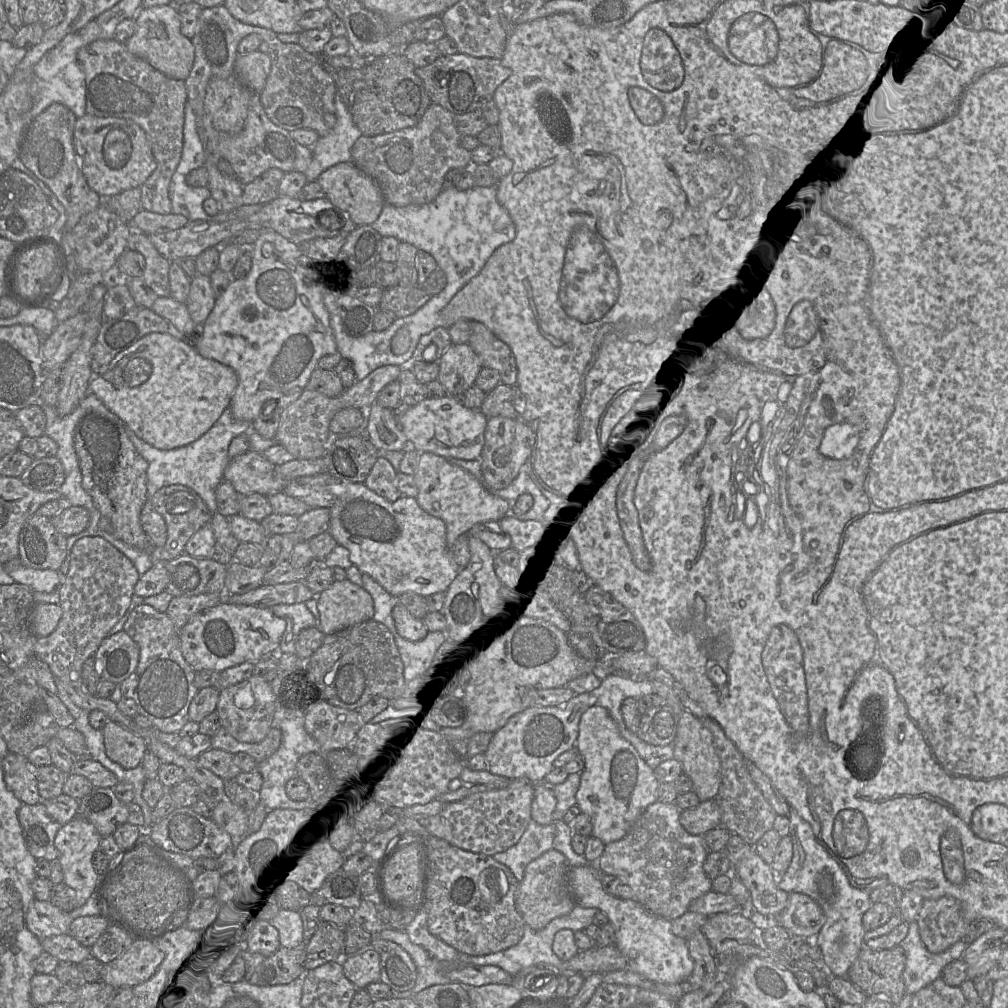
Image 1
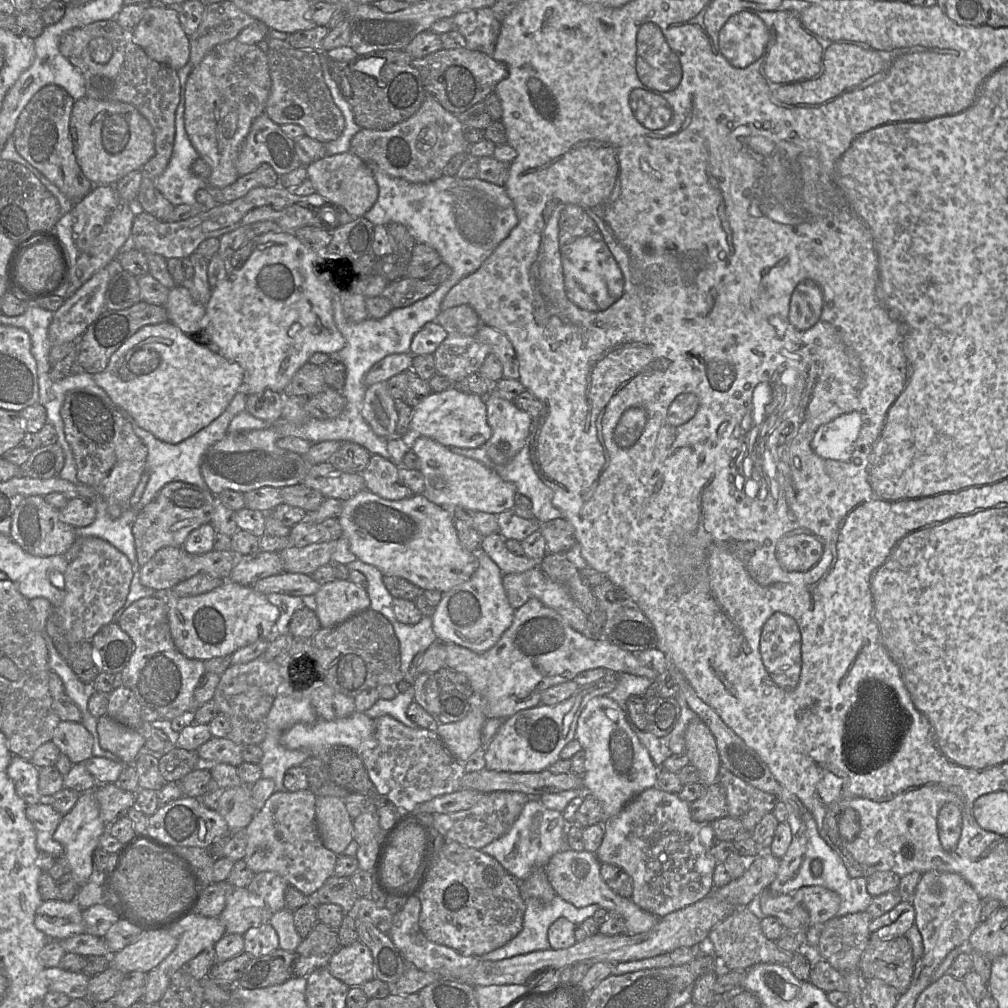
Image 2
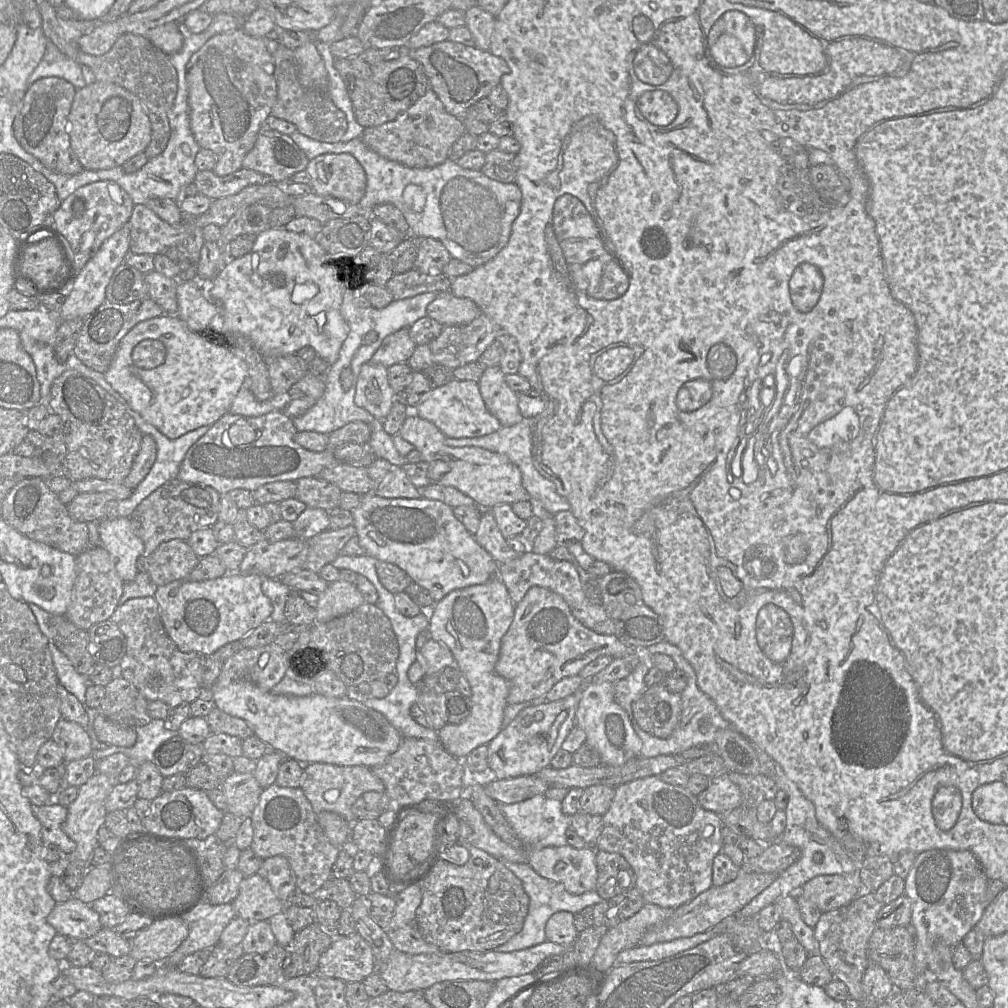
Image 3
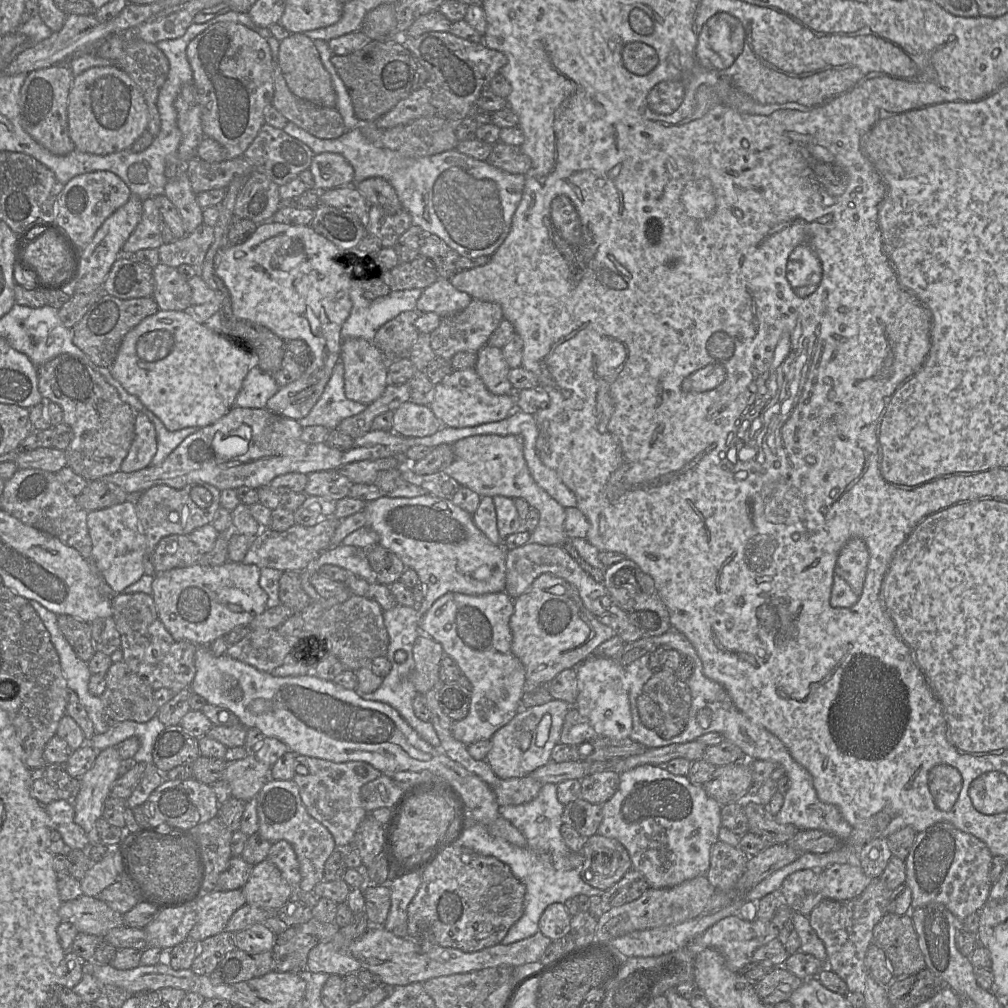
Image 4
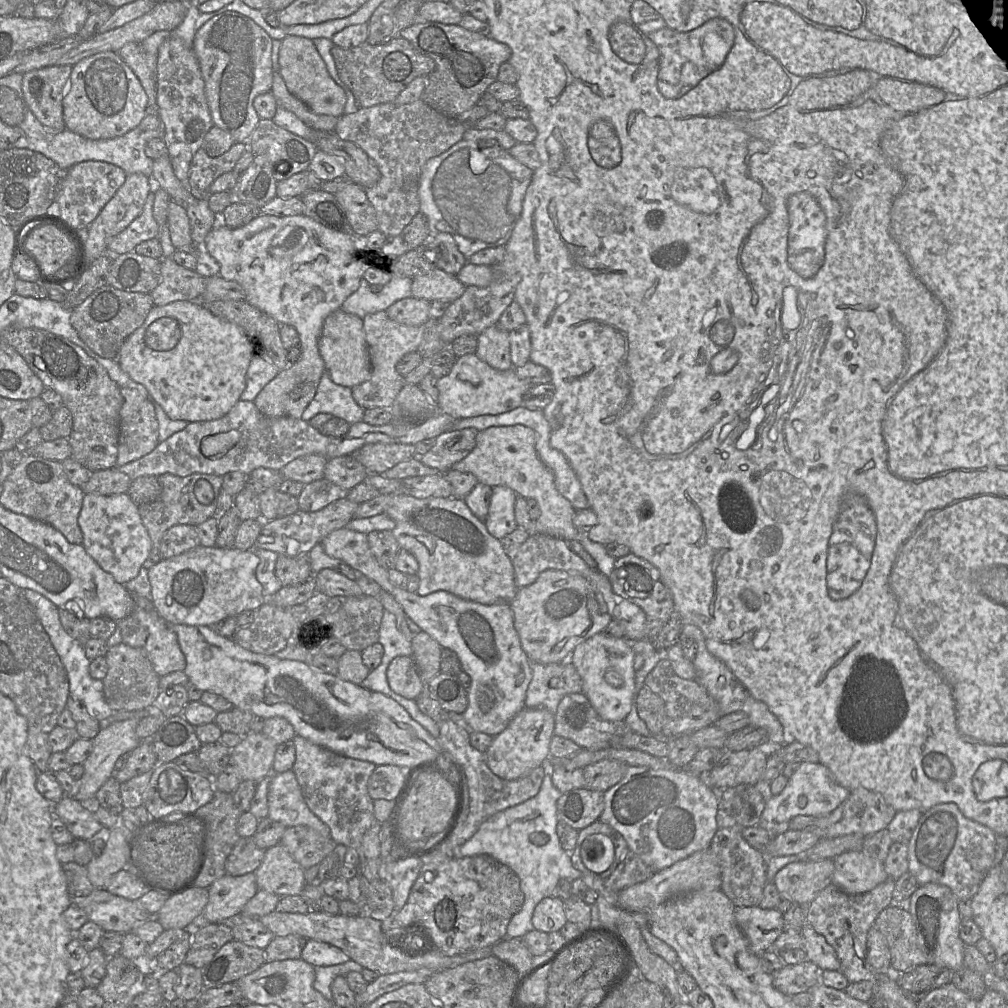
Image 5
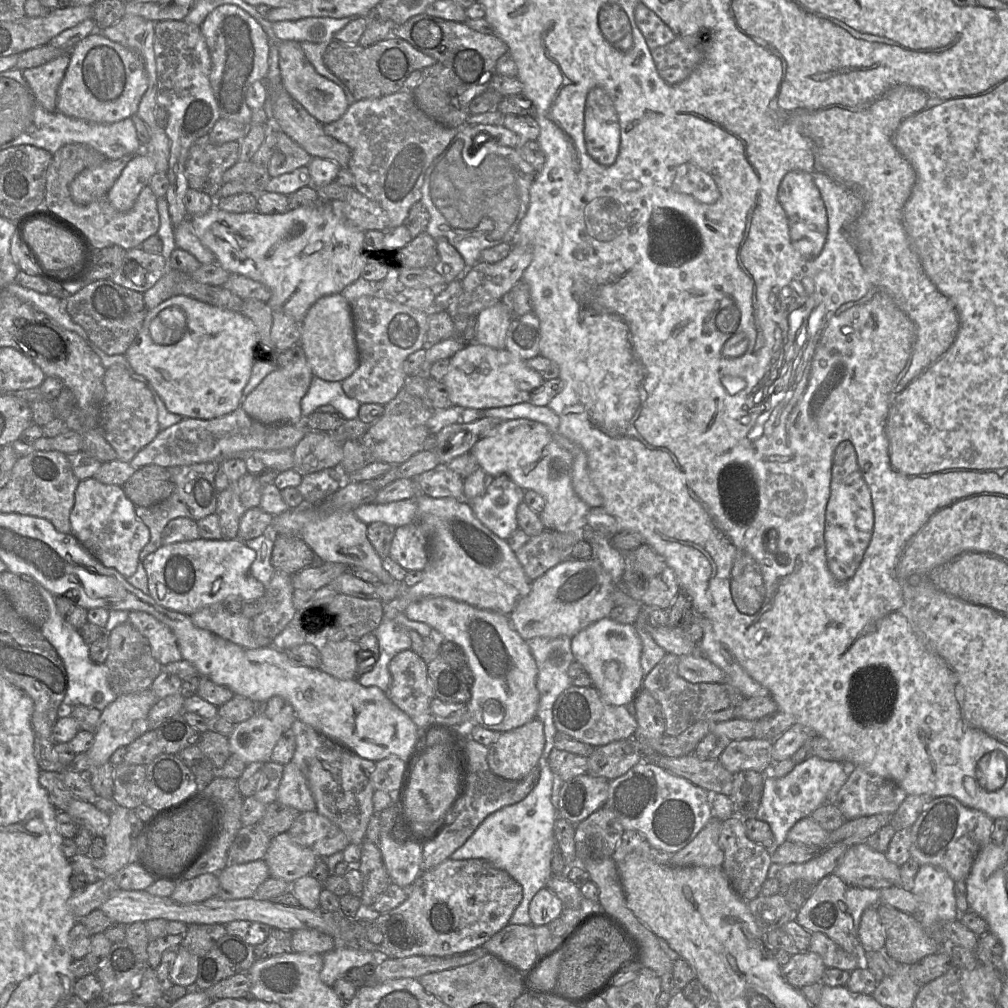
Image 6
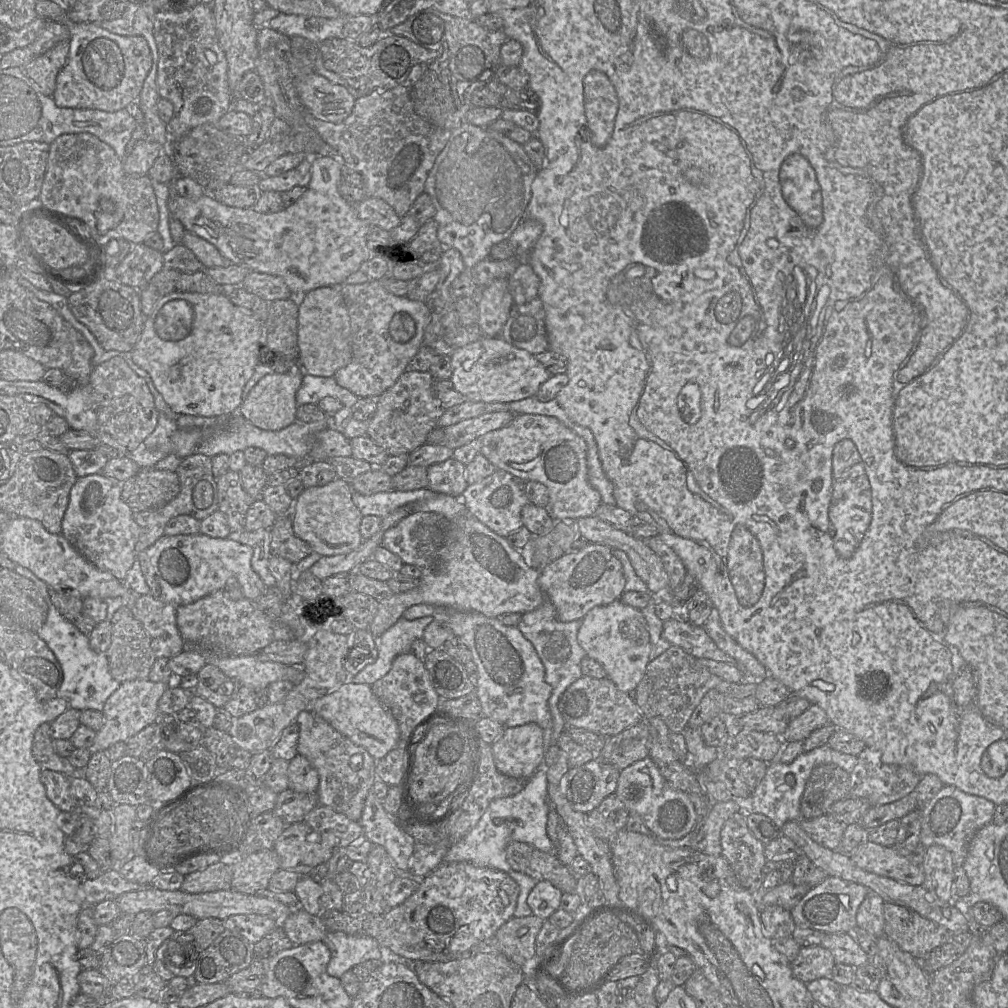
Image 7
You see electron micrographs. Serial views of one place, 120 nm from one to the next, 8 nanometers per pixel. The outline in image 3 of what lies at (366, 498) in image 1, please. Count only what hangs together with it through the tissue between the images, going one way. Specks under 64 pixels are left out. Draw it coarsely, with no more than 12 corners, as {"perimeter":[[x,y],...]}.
{"perimeter":[[370,493],[351,512],[365,555],[434,603],[500,565],[423,496]]}

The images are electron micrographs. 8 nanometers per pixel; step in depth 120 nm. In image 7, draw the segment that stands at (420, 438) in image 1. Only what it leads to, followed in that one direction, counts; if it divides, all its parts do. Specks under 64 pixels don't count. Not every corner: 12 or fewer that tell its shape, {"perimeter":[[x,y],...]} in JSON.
{"perimeter":[[482,337],[450,355],[466,400],[513,402],[551,376],[526,350]]}

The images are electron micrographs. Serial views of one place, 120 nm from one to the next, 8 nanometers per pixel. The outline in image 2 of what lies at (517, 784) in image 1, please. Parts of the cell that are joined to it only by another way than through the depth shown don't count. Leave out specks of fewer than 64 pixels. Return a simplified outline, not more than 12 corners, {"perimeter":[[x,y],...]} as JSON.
{"perimeter":[[487,793],[434,814],[445,838],[481,850],[511,829],[529,796]]}

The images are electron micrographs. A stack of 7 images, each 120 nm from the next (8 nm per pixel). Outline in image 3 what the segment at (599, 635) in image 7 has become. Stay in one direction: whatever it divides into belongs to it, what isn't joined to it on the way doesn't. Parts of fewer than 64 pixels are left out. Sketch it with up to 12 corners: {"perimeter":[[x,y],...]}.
{"perimeter":[[588,682],[575,723],[602,764],[641,756],[615,683]]}

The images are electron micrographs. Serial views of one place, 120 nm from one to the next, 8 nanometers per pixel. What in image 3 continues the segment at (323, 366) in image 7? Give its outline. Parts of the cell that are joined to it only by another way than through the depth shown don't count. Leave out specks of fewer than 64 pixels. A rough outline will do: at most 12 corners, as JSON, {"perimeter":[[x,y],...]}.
{"perimeter":[[365,363],[356,406],[383,421],[395,399],[388,368]]}

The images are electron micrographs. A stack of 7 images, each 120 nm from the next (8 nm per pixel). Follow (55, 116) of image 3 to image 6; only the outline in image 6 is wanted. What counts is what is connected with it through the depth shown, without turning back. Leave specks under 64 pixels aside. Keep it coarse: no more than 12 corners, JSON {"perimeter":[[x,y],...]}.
{"perimeter":[[63,54],[22,70],[39,104],[55,112],[57,91],[69,64]]}

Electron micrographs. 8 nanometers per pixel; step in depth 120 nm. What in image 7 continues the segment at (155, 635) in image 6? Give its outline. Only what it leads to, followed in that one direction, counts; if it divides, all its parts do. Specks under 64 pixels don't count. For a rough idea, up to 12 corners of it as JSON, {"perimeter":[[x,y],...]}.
{"perimeter":[[147,594],[131,610],[157,658],[186,648],[177,606]]}

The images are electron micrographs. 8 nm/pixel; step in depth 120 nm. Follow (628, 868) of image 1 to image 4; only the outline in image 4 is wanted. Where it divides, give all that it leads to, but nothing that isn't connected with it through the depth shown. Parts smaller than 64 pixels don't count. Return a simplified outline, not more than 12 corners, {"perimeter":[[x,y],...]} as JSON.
{"perimeter":[[620,775],[598,833],[652,888],[710,868],[722,806],[688,776]]}

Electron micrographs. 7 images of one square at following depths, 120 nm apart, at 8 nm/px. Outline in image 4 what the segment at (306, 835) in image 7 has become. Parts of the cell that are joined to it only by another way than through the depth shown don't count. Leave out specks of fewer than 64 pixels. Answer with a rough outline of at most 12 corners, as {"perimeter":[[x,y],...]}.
{"perimeter":[[268,859],[241,889],[246,904],[272,913],[295,891]]}

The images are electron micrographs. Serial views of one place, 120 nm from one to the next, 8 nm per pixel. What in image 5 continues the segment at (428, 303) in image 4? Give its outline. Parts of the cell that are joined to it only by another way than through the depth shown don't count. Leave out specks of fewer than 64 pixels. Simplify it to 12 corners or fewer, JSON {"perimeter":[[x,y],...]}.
{"perimeter":[[434,268],[412,279],[412,296],[451,303],[466,286]]}

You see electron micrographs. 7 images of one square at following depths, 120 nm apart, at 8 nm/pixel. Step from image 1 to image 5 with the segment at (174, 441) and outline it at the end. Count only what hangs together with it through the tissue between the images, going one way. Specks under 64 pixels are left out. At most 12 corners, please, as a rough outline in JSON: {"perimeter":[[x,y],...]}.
{"perimeter":[[198,301],[154,305],[118,363],[170,419],[222,418],[255,341]]}

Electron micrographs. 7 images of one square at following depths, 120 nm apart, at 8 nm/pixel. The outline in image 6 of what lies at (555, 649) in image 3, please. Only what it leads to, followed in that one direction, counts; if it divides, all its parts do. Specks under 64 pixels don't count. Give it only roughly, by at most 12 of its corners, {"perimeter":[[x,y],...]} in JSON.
{"perimeter":[[595,557],[534,580],[508,616],[525,641],[573,638],[610,616],[615,587]]}

